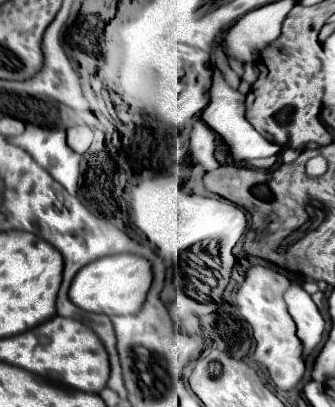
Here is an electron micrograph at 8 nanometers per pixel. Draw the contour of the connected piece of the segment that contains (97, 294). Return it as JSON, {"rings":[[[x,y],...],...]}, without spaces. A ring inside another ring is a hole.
{"rings":[[[121,253],[111,257],[101,257],[85,265],[73,279],[69,289],[69,299],[83,311],[105,313],[105,315],[131,315],[137,313],[151,287],[151,263],[139,255]]]}

